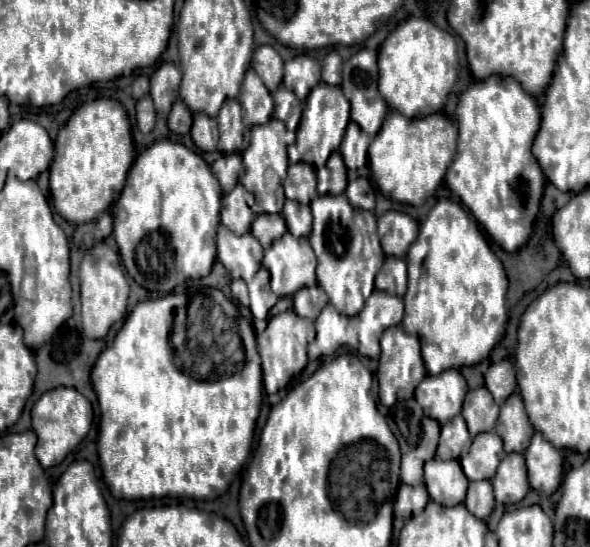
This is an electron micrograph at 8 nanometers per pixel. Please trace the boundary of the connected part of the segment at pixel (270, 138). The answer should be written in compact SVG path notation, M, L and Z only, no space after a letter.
M270 119L270 123L266 125L258 125L258 127L252 127L250 129L250 139L248 139L248 147L244 149L242 153L242 159L244 159L244 173L240 175L240 183L250 191L254 193L256 197L256 203L262 207L264 213L280 213L282 211L282 203L286 201L284 193L280 193L280 189L276 193L268 193L266 191L266 169L274 169L276 175L286 175L288 171L288 145L294 143L296 139L296 130L291 131L287 129L286 125L278 119Z

